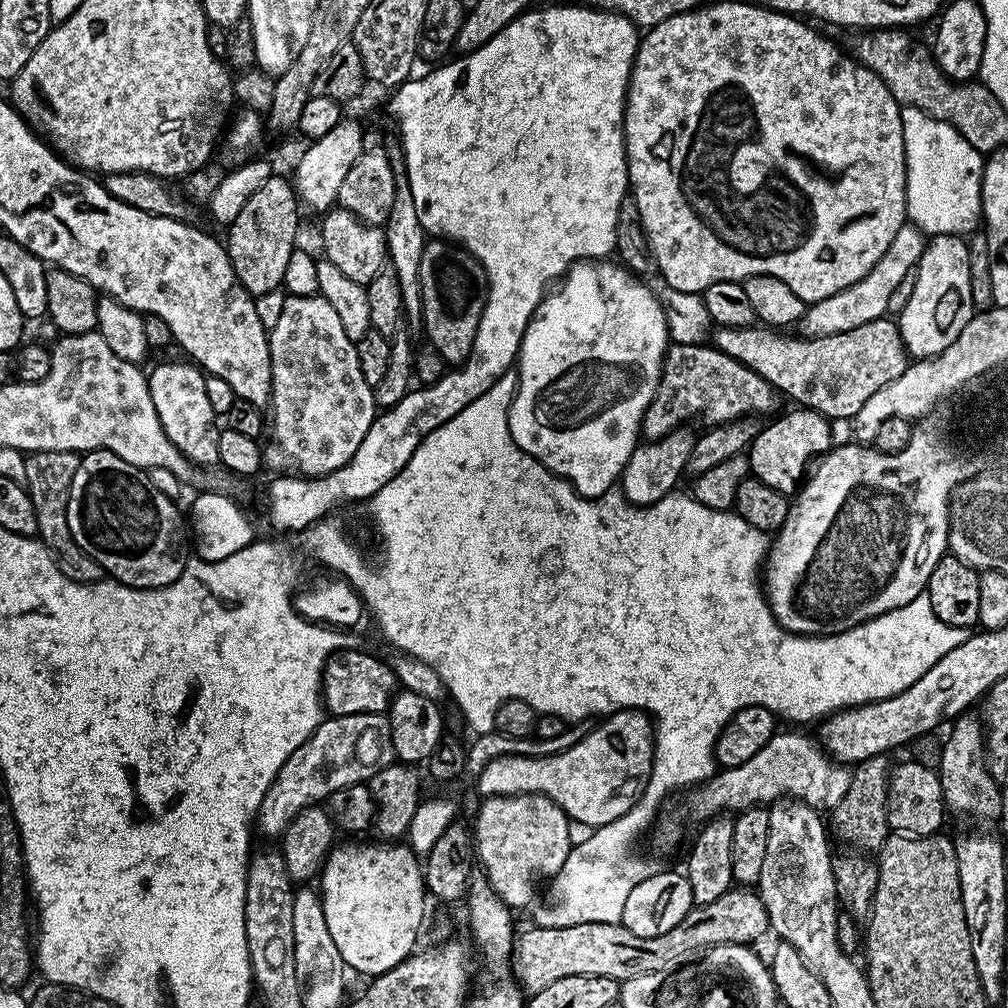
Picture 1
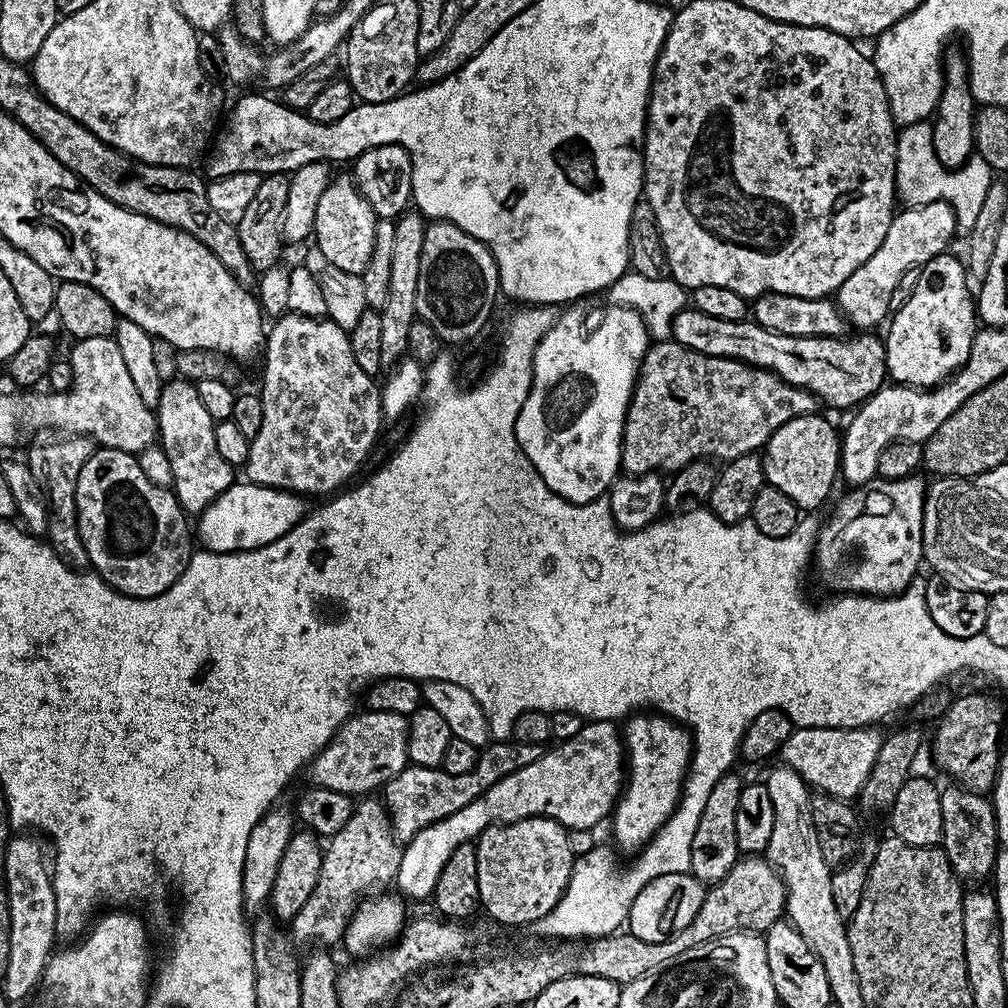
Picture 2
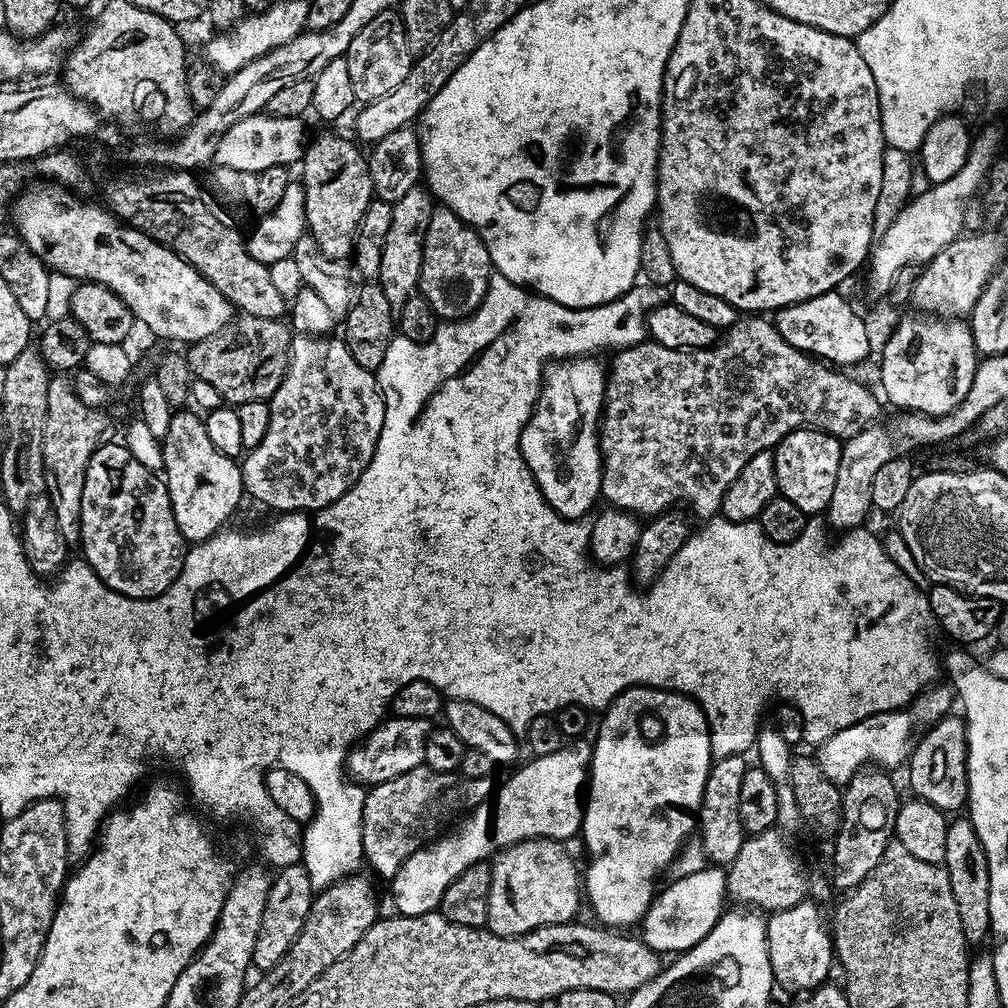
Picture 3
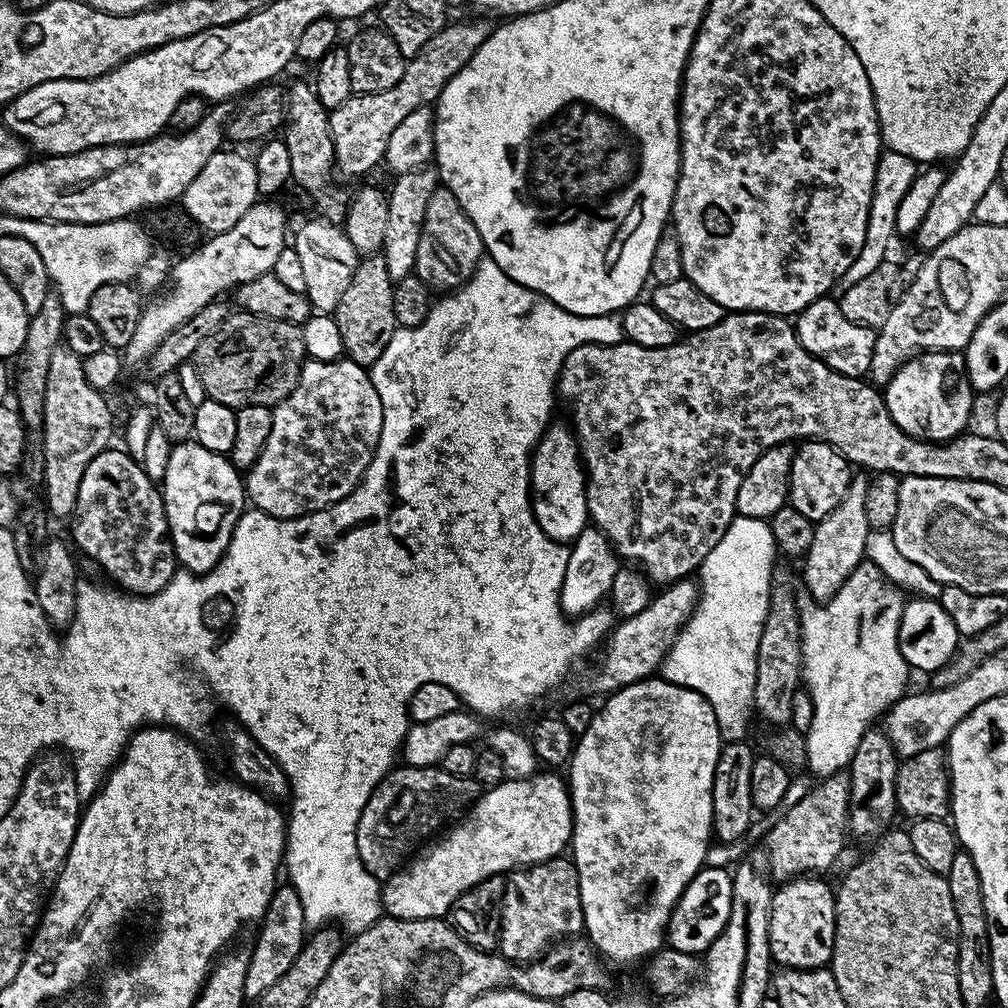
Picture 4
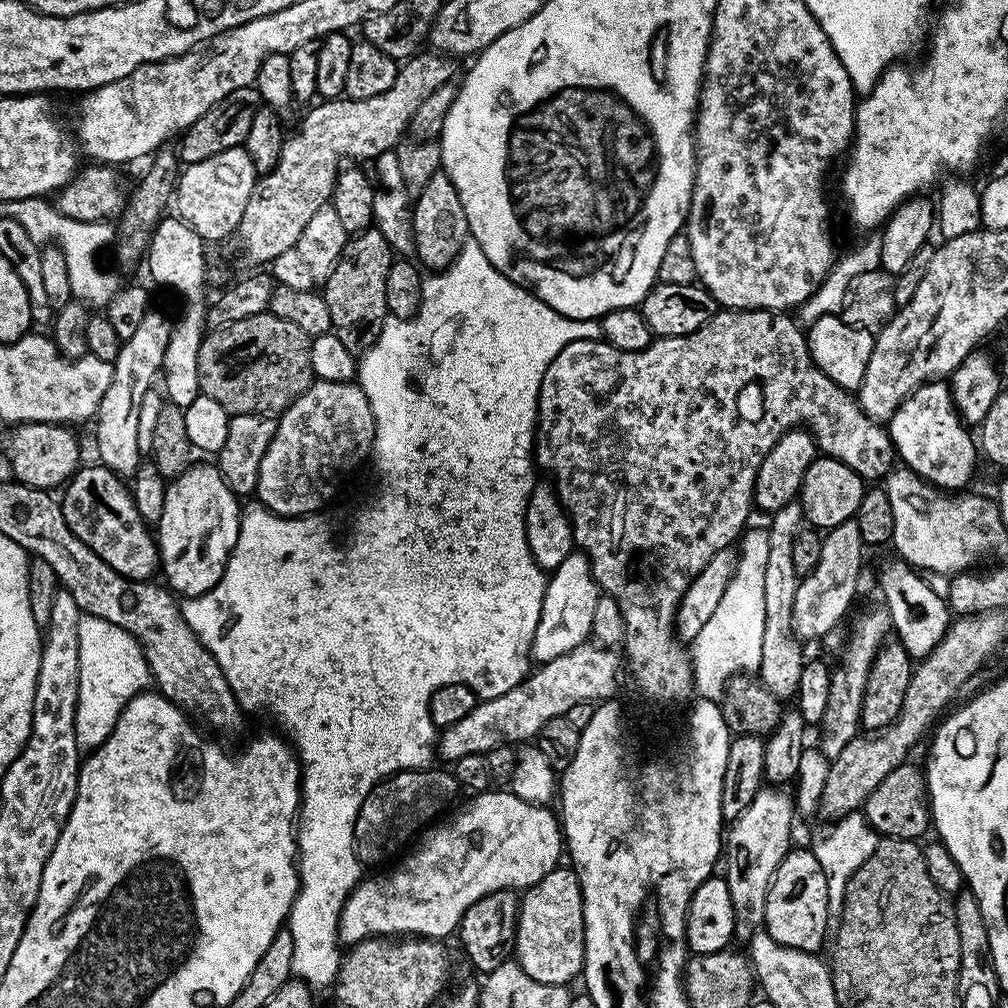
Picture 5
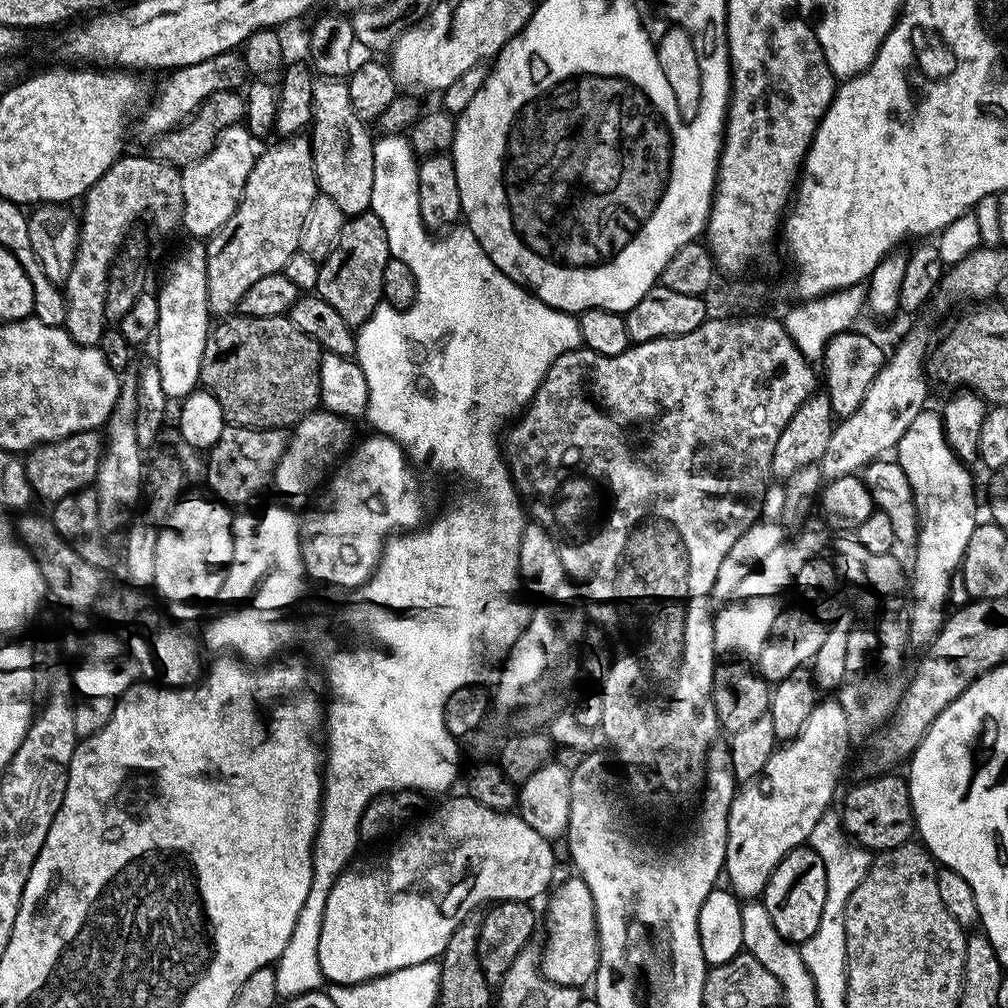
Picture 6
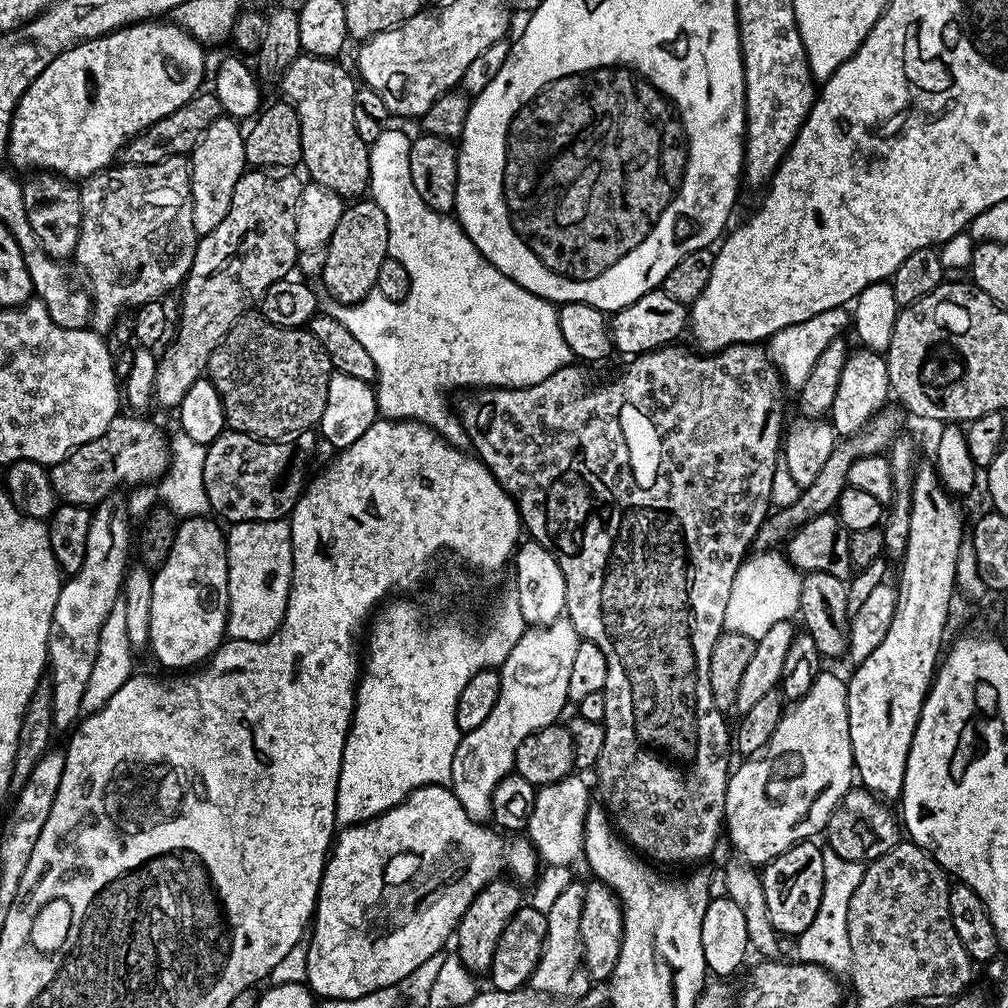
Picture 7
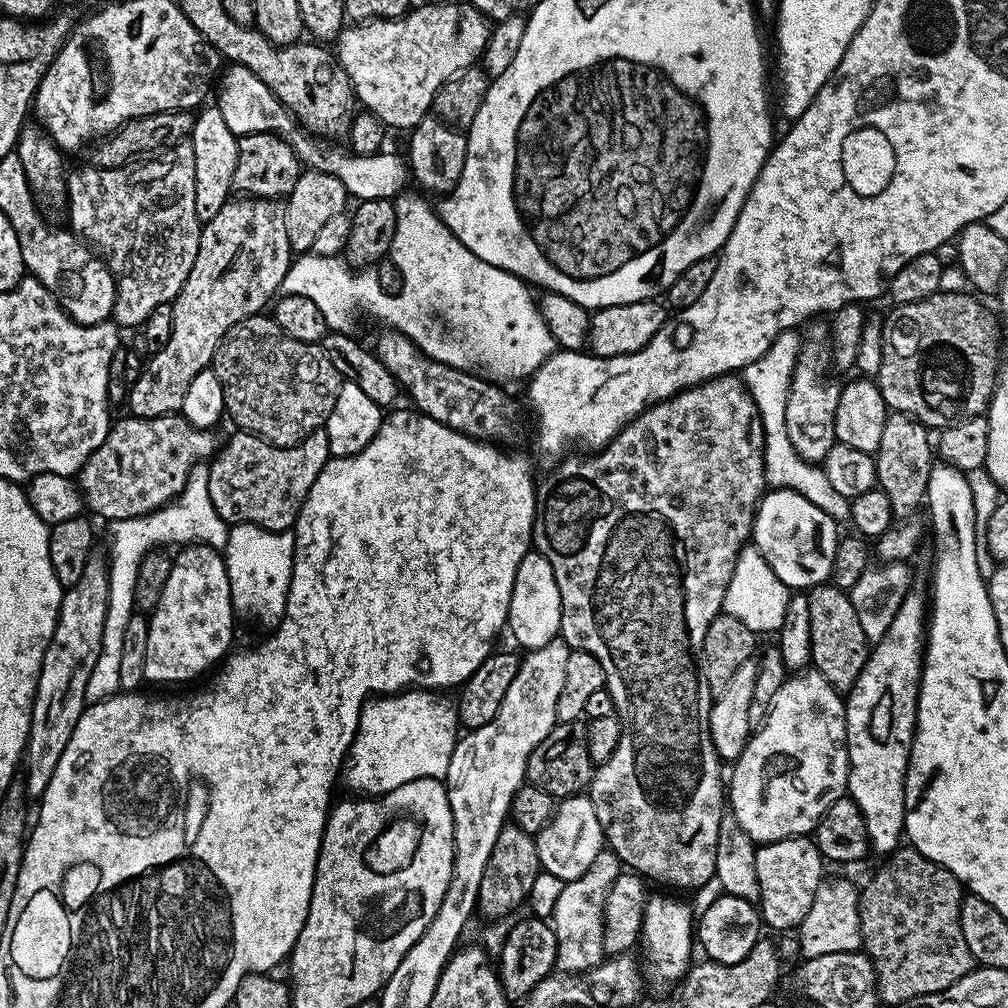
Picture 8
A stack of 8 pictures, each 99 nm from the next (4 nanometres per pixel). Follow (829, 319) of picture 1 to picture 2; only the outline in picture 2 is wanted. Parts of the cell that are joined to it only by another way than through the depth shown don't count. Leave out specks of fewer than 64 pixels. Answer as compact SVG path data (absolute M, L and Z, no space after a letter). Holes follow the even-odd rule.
M944 200L897 211L890 222L890 230L886 230L886 238L882 238L882 246L878 246L875 254L866 258L834 294L845 321L856 330L872 330L875 324L883 325L889 319L890 298L902 274L911 268L921 269L930 258L941 255L957 232L954 210Z

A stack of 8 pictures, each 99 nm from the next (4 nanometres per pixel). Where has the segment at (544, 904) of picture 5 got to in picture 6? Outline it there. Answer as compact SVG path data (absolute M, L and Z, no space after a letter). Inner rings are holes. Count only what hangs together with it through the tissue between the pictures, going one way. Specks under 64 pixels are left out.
M569 874L564 881L551 889L548 900L548 913L543 913L542 924L548 927L548 941L542 947L540 969L547 980L567 988L583 989L596 978L600 961L600 943L596 933L594 898L590 886L580 876Z

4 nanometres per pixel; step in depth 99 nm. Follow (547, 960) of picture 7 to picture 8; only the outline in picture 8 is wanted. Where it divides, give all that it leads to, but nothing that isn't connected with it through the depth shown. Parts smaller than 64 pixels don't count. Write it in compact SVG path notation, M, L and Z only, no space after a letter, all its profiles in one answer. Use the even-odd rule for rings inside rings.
M601 850L598 858L579 878L574 878L559 885L560 893L552 904L550 923L556 941L558 954L556 968L562 972L585 972L597 968L606 959L604 950L604 907L610 886L620 877L622 865L610 850Z

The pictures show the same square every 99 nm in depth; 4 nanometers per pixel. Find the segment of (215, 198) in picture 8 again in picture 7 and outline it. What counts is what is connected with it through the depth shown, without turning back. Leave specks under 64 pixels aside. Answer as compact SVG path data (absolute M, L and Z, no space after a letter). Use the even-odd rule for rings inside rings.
M221 114L214 122L210 122L190 153L190 171L194 230L203 234L214 230L214 226L226 218L226 210L230 210L230 202L234 198L234 186L238 186L238 178L242 178L246 171L244 132L235 119Z

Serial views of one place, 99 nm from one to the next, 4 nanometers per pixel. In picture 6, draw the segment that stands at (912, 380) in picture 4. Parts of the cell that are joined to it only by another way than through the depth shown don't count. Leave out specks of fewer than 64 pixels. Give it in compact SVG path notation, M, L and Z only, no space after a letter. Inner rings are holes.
M925 410L918 414L918 418L914 418L914 422L910 422L910 427L906 429L906 434L902 434L902 438L896 443L894 459L896 463L902 466L902 474L906 474L906 482L910 482L912 501L916 507L916 523L918 525L916 542L914 545L914 551L916 551L916 565L913 566L912 572L910 568L910 586L912 582L913 598L911 596L909 607L909 638L913 645L917 646L917 644L920 644L919 646L927 646L927 644L940 633L940 628L944 625L946 619L946 611L944 612L944 607L948 604L948 591L952 588L952 576L954 580L960 565L964 563L964 555L966 554L966 546L970 542L970 534L974 534L974 530L978 523L978 517L976 517L976 484L972 481L971 474L968 473L969 465L965 463L965 461L959 460L954 454L954 450L949 446L948 439L944 433L944 422L939 411L931 412L931 410Z

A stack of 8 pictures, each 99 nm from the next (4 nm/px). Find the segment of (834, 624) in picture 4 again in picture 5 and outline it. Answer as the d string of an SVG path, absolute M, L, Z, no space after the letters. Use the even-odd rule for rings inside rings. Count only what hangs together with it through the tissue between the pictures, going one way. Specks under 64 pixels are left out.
M878 606L873 612L864 612L852 624L852 632L856 637L848 644L848 657L844 660L844 668L836 668L832 674L830 686L830 704L826 706L824 723L824 741L818 744L821 752L831 758L842 754L842 746L850 742L858 734L860 723L860 707L863 704L864 688L867 685L867 674L872 660L876 656L880 645L889 635L892 627L891 618L884 606Z

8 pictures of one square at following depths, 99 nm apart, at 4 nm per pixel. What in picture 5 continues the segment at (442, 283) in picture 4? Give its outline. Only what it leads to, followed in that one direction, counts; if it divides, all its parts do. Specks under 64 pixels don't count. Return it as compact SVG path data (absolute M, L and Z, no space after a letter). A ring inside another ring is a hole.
M443 170L436 172L434 178L426 182L422 194L414 198L410 208L410 231L415 259L425 269L428 267L428 270L450 267L470 238L466 210L462 210L462 202L458 198L458 190L454 190L454 182L450 182Z

